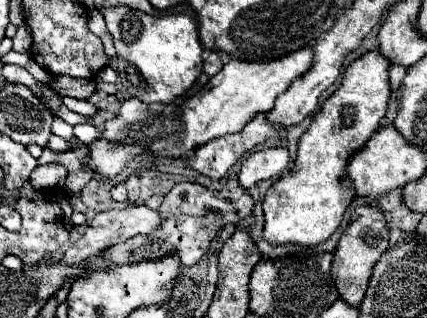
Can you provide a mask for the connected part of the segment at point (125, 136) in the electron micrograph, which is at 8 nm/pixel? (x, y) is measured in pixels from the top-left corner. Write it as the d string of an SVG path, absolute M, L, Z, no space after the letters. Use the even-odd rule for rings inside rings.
M305 46L297 52L271 58L271 60L237 60L231 58L215 78L211 78L203 88L195 90L183 104L145 104L137 98L123 102L117 118L107 120L103 136L89 146L91 160L89 166L105 178L117 176L123 166L137 158L141 160L143 148L147 148L155 158L171 156L181 158L195 150L199 144L211 142L231 132L239 132L247 120L257 112L269 112L275 106L279 94L283 94L293 80L301 78L313 66L313 48Z

